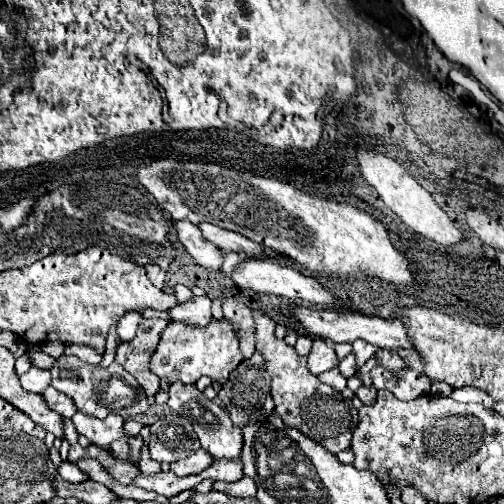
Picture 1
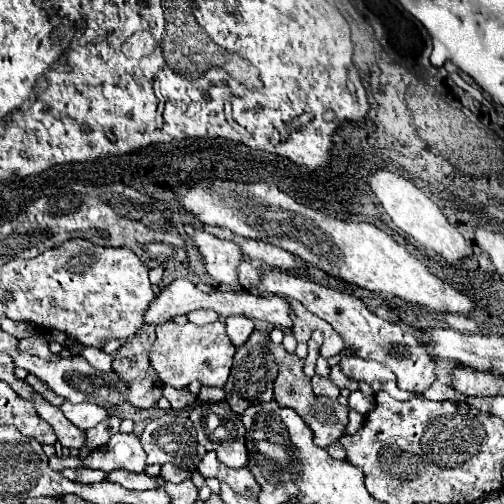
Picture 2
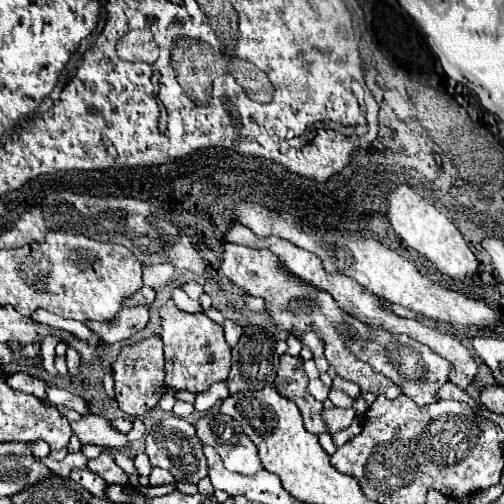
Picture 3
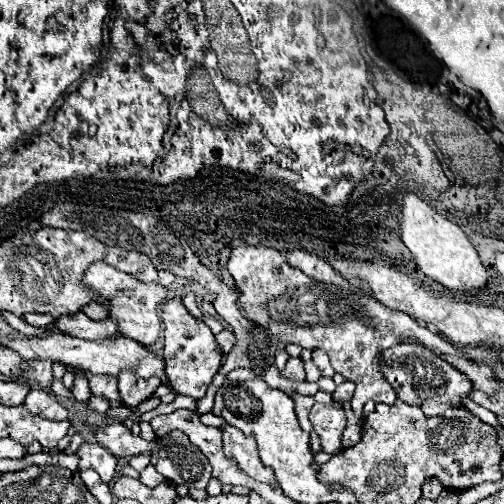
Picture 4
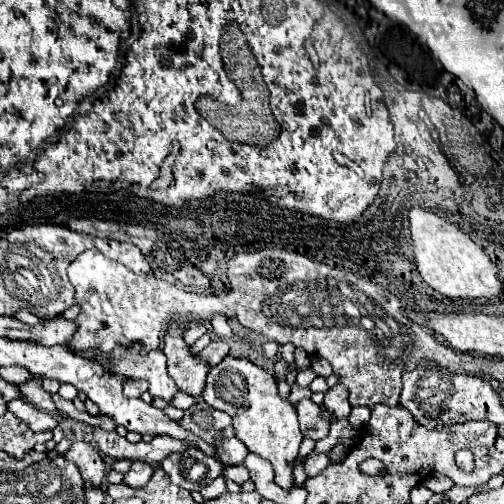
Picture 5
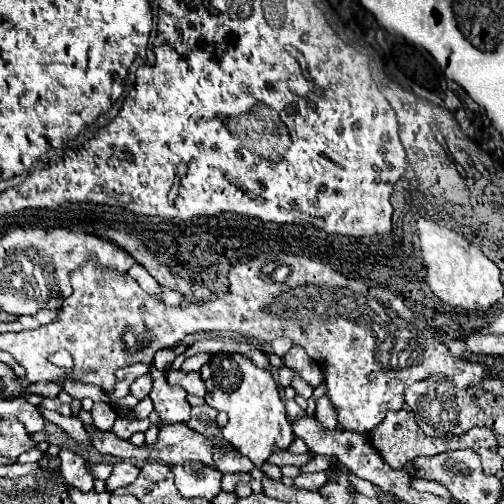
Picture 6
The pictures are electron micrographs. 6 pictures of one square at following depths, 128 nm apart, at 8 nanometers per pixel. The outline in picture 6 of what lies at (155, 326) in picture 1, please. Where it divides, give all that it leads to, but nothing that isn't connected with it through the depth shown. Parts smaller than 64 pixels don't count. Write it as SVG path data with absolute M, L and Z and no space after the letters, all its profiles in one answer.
M140 376L140 378L136 378L134 382L132 382L132 386L130 386L130 394L132 396L136 396L136 398L146 398L148 394L150 394L150 376Z

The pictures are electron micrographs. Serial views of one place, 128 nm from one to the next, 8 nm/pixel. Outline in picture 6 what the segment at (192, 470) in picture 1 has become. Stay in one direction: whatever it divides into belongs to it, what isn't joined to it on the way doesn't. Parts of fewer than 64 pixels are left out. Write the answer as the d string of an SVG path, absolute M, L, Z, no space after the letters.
M120 462L114 466L114 472L112 476L106 480L106 490L112 492L116 488L122 488L122 486L130 486L140 474L140 466L132 464L132 462Z

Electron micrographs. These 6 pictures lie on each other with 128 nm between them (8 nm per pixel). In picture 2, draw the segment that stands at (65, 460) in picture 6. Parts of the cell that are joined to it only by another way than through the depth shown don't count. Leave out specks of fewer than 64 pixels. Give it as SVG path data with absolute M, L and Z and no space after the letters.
M114 470L106 478L120 484L126 490L150 490L150 488L162 488L164 486L164 478L148 476L146 472L134 474L134 472L128 472L128 470Z

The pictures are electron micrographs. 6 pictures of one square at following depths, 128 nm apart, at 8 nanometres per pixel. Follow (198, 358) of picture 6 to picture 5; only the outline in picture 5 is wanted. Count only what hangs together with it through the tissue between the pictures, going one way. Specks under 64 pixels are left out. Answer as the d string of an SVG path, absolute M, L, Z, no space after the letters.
M214 340L214 342L210 342L198 356L202 358L202 360L206 360L210 366L216 366L216 364L220 364L222 360L224 360L224 356L230 352L230 346L228 346L228 342L226 340Z

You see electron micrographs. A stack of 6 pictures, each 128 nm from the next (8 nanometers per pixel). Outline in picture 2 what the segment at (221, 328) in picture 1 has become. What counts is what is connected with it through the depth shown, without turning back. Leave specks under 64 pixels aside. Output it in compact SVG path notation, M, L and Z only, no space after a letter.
M166 322L156 326L156 340L150 348L150 364L158 372L158 378L172 388L186 388L190 382L200 380L204 386L224 386L230 376L232 358L236 354L236 346L226 336L226 326L220 322L208 326L184 324L178 326L174 322Z

